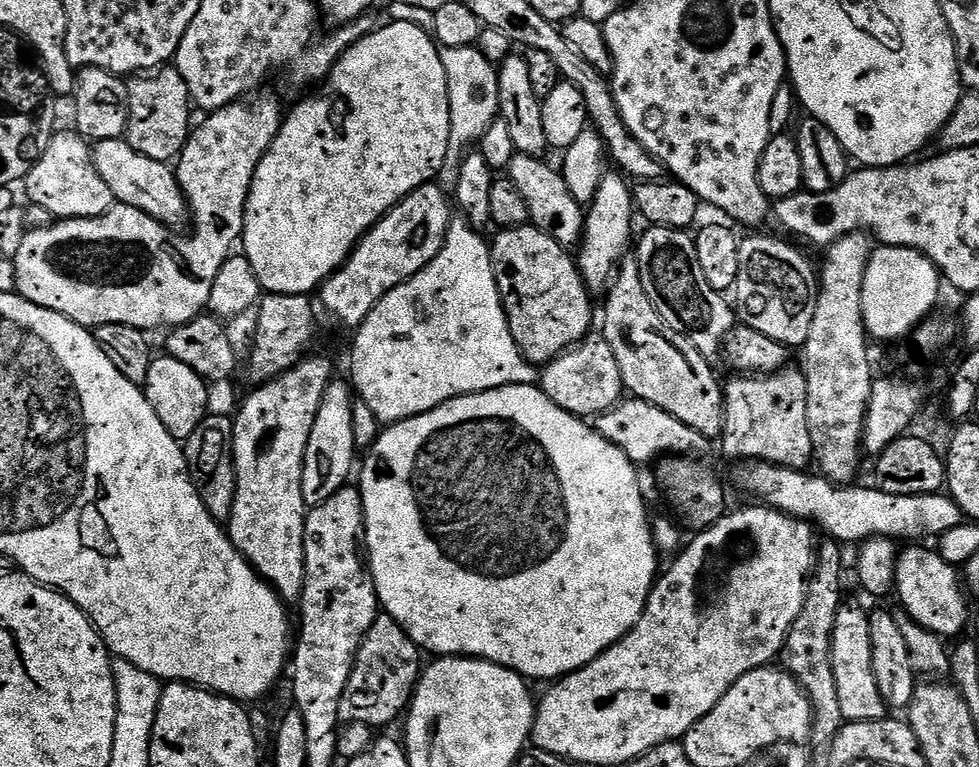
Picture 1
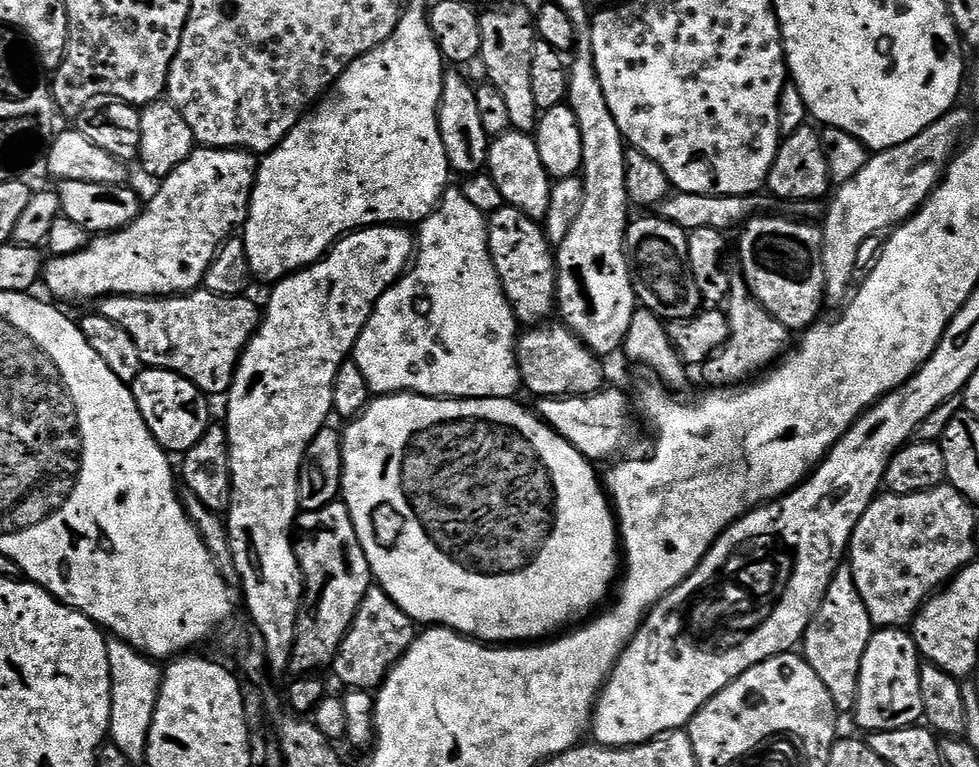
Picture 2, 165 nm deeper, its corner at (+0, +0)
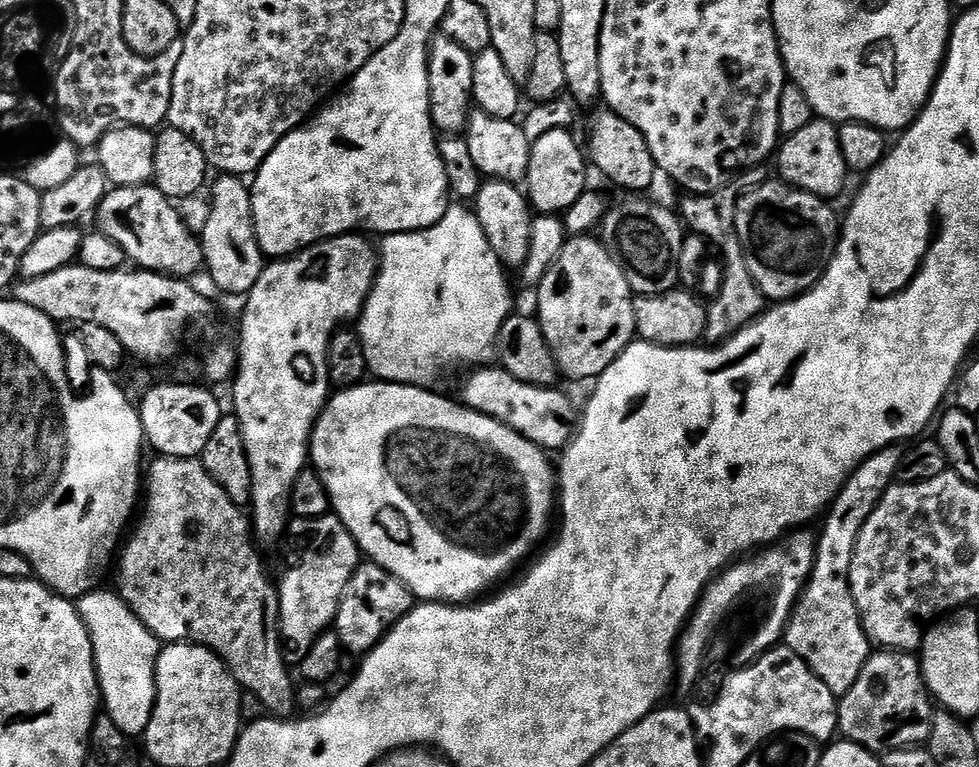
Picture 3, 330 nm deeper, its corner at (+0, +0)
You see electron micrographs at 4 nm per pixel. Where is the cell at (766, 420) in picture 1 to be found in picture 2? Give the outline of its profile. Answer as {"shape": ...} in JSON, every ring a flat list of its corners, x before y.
{"shape":[[743,278,733,279,732,292,726,301,726,311,730,322,730,338,698,368,708,386,716,390,751,381,773,362,779,361,790,348,790,329,782,326,782,322,778,322,778,318,774,318,774,314,770,314,770,310,766,310,766,306,762,306,758,298,754,298]]}

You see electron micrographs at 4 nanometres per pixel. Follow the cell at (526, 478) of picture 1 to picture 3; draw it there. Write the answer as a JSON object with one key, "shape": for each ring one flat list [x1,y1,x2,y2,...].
{"shape":[[361,382,358,384,353,384,351,388,342,388,339,389,329,399,328,403,325,404,324,409,320,412,320,416,316,419,316,425,312,427,312,443,310,445,310,464,317,474,320,475,320,480,326,486,328,491,328,502,331,508,331,511,338,517,340,521,346,526,346,530,350,530,350,534,356,540,356,545,359,546,361,553,371,563,382,566,386,570,390,570,390,574,394,574,402,582,406,582,406,586,413,592,417,598,417,601,420,602,447,602,457,606,467,605,469,602,475,601,477,598,483,597,484,591,487,588,495,589,503,576,511,577,513,573,517,571,516,567,519,566,520,560,527,561,529,557,533,555,532,547,543,538,544,535,549,532,554,524,554,509,558,504,558,476,554,471,554,464,550,461,549,453,545,452,543,448,539,448,534,442,530,442,526,438,522,438,522,434,518,434,514,430,510,430,510,426,506,426,502,422,498,422,494,418,490,418,486,414,481,412,475,412,472,408,466,408,463,404,457,402,455,399,447,400,444,396,439,396,438,393,432,392,436,390,429,390,424,386,417,386,415,384,390,384,387,382]]}

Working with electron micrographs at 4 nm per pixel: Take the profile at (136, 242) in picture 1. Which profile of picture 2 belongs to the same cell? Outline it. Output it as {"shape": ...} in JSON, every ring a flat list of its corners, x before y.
{"shape":[[197,146,192,153,177,166,169,176,163,177,159,181,160,189,152,196,149,204,143,205,140,217,134,222,130,222,126,227,118,229,116,232,97,235,89,239,88,247,78,254,69,256,52,256,45,263,42,273,42,284,45,284,54,295,57,301,65,300,68,304,76,304,79,300,93,300,99,302,105,296,179,296,197,291,204,283,204,276,210,270,210,266,216,261,216,253,224,246,224,241,233,235,232,227,243,225,248,218,248,206,252,202,252,185,254,183,254,173,258,168,258,160,251,152,245,152,243,148,205,148]]}

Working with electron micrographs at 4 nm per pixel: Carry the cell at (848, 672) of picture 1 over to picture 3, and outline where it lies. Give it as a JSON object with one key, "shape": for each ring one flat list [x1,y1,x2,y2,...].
{"shape":[[892,444,870,454,870,458,863,460,849,474,848,481,823,517,824,529,818,532,812,573,808,575,808,583,803,585,782,637,783,643,794,650,794,654,798,654,798,658,802,658,802,662,806,662,813,674,822,678,822,682,826,682,838,698,845,696,850,686,858,682,858,674,862,674,874,652,874,645,866,634,850,590,850,562,854,562,854,546,858,542,858,534,862,534,862,526,866,526,866,518,874,514,886,490,897,483,898,466,902,466,903,457,904,448,900,444]]}

